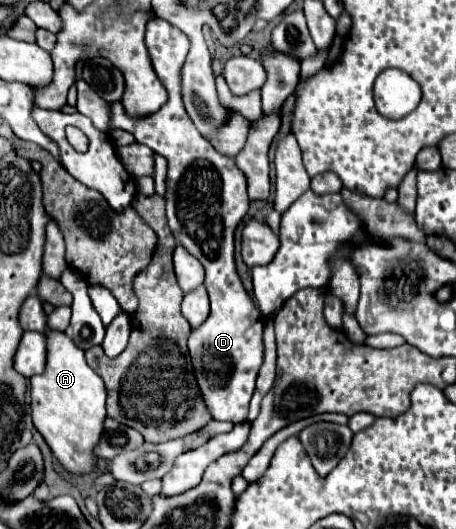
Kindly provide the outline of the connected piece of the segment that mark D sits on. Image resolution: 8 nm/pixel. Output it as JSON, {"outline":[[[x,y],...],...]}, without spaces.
{"outline":[[[151,18],[145,32],[145,46],[153,70],[165,86],[169,100],[157,114],[145,120],[127,118],[121,102],[113,104],[113,128],[131,132],[141,144],[149,146],[169,162],[167,174],[167,220],[175,240],[187,248],[205,268],[205,288],[211,300],[209,318],[189,336],[189,352],[195,366],[199,388],[209,404],[213,420],[229,420],[233,424],[245,422],[249,414],[249,400],[255,390],[255,378],[263,362],[263,316],[245,292],[233,258],[233,234],[237,224],[249,212],[247,182],[233,158],[219,154],[193,126],[181,98],[181,70],[191,48],[185,36],[173,24]]]}

